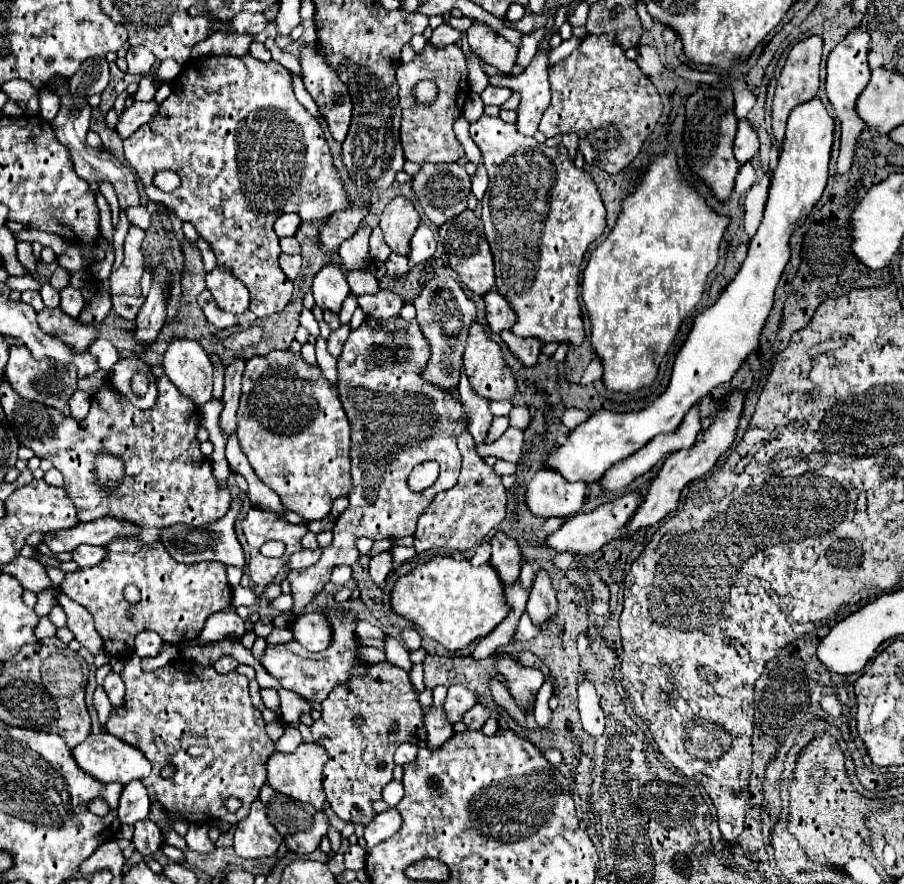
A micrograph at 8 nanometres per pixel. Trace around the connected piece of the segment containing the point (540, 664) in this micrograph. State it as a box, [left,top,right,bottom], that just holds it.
[518,651,558,695]

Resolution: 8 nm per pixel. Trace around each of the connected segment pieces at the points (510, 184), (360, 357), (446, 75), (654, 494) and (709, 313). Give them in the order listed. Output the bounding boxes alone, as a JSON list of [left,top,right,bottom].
[[470,115,606,345],[288,317,466,619],[396,43,470,165],[626,391,744,537],[544,97,834,483]]

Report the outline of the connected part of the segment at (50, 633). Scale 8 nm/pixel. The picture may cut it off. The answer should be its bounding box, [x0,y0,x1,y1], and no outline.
[36,617,56,639]

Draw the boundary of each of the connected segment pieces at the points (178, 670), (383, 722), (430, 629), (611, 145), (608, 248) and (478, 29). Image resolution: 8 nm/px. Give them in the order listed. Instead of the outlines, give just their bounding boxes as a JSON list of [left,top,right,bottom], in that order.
[[104,655,274,825],[310,661,424,825],[390,557,510,651],[540,33,662,175],[582,147,728,393],[468,21,518,75]]

